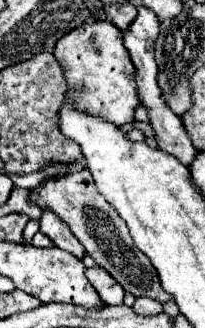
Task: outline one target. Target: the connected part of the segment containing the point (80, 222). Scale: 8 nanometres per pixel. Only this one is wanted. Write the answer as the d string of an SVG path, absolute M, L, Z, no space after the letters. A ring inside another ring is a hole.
M87 168L81 170L81 172L75 172L71 176L67 174L67 176L59 178L59 180L47 180L41 188L33 190L31 198L41 208L53 210L63 222L67 222L67 226L79 238L79 242L83 244L87 254L101 268L105 268L125 288L125 292L131 292L137 298L147 296L147 298L153 298L157 302L173 300L173 296L167 294L161 288L159 276L157 276L153 264L149 262L149 258L141 250L135 248L123 218L111 208L111 204L97 190L97 186L93 182L93 176L91 176L91 172Z

